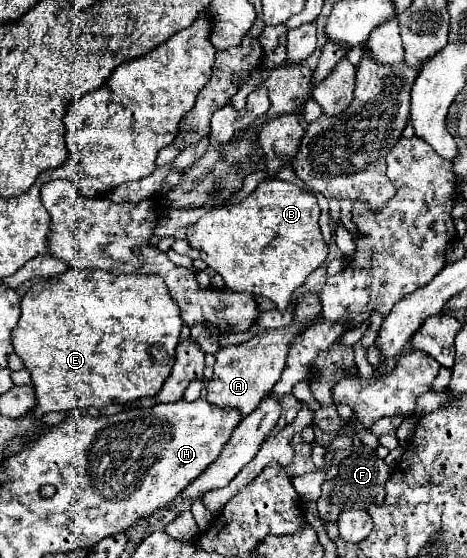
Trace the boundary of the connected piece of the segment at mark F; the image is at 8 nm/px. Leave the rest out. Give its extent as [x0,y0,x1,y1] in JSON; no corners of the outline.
[317,444,391,522]

